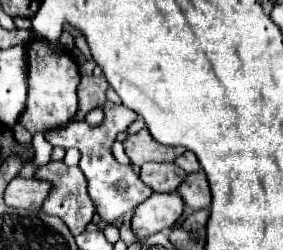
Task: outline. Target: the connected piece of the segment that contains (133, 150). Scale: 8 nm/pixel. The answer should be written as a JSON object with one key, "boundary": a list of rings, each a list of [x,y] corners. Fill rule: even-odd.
{"boundary":[[[142,129],[136,135],[128,135],[124,141],[126,155],[130,157],[132,165],[142,165],[146,162],[173,162],[178,155],[182,155],[184,147],[166,147],[154,141],[148,133],[148,129]]]}

